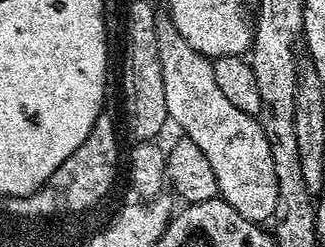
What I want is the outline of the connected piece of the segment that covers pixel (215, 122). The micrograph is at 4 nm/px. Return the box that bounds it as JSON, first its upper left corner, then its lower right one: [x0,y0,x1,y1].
[158,17,278,225]

